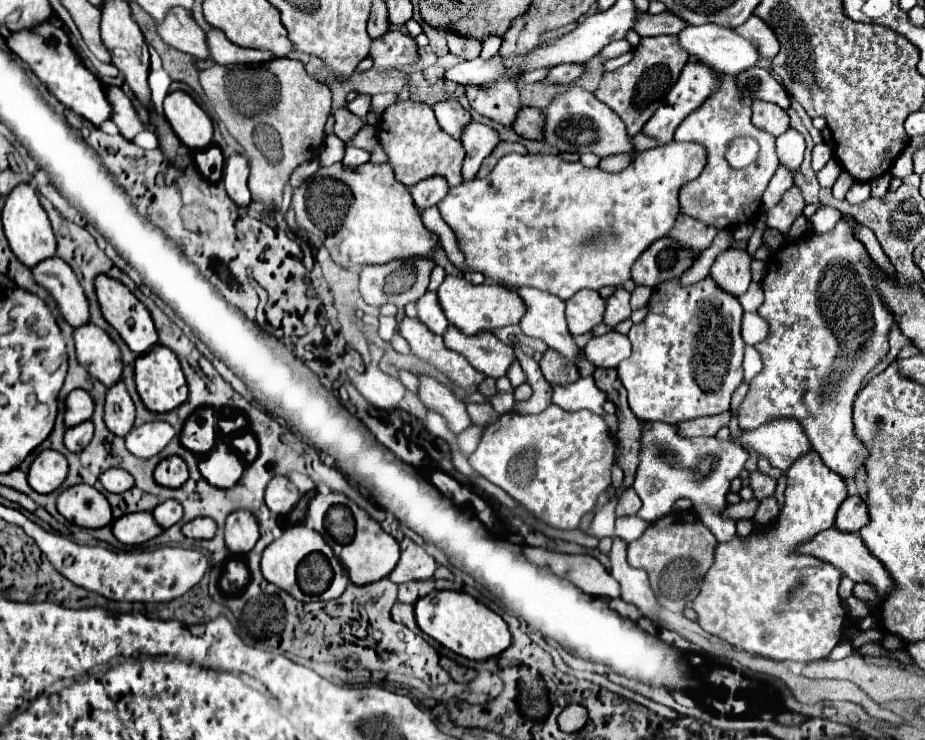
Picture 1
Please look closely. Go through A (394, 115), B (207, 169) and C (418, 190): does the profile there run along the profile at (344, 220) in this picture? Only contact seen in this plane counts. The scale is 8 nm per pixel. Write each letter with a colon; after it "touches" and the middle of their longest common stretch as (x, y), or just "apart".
A: touches (396, 175)
B: apart
C: touches (413, 200)

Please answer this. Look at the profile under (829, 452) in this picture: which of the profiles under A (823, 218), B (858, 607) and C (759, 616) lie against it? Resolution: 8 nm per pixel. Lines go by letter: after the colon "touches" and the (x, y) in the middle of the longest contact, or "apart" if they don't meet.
A: touches (825, 232)
B: apart
C: touches (826, 465)

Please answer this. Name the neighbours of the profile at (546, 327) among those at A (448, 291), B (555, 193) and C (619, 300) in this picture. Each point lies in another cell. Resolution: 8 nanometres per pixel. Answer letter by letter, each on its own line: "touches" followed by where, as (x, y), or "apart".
A: touches (520, 298)
B: touches (537, 289)
C: apart

